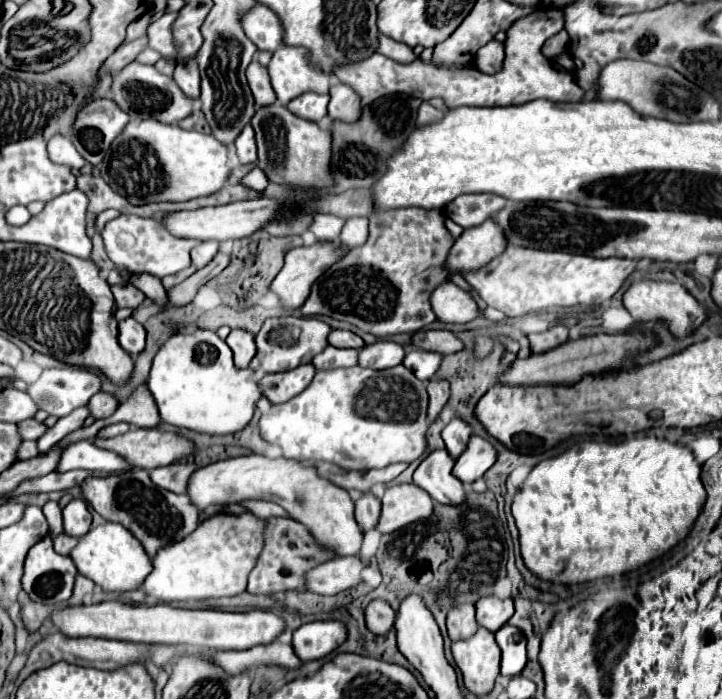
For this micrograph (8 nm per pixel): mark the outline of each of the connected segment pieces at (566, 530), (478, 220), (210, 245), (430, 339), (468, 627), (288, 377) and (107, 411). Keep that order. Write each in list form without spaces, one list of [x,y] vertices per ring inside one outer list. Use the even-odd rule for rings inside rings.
[[[635,437],[631,441],[625,443],[601,443],[601,441],[591,441],[591,443],[579,443],[571,449],[567,449],[563,455],[555,457],[555,459],[545,459],[541,461],[527,477],[525,485],[521,487],[521,491],[517,491],[515,499],[513,499],[513,517],[519,529],[519,541],[521,541],[521,555],[523,561],[527,565],[527,569],[543,579],[543,581],[551,581],[551,583],[561,583],[561,585],[577,585],[577,583],[587,583],[587,581],[595,581],[601,577],[613,577],[613,575],[623,575],[629,571],[635,571],[643,565],[647,565],[649,561],[665,555],[671,547],[675,547],[679,541],[683,541],[689,531],[693,529],[695,519],[699,517],[703,505],[705,505],[705,489],[701,483],[701,465],[695,461],[691,449],[687,447],[679,447],[675,443],[669,443],[665,439],[657,439],[657,437]]]
[[[471,193],[471,195],[459,195],[459,199],[447,203],[443,211],[463,229],[471,229],[481,225],[485,219],[493,217],[503,207],[505,197],[493,193]]]
[[[203,241],[201,245],[197,245],[197,247],[191,251],[193,265],[195,265],[197,269],[205,267],[205,265],[215,257],[217,247],[219,247],[219,243],[217,243],[217,241]]]
[[[417,331],[415,335],[411,335],[411,345],[441,355],[455,353],[459,351],[459,347],[463,347],[463,343],[459,343],[459,339],[451,331]]]
[[[465,605],[465,607],[455,607],[447,615],[447,631],[451,641],[461,641],[469,639],[477,631],[477,621],[475,621],[475,607]]]
[[[307,363],[307,365],[299,365],[291,371],[269,373],[259,381],[259,385],[261,385],[263,395],[271,403],[285,403],[285,401],[293,399],[295,395],[299,395],[311,383],[313,375],[315,375],[315,367],[311,367],[311,363]]]
[[[99,391],[97,395],[91,397],[91,401],[87,403],[91,415],[95,419],[103,419],[103,417],[109,417],[115,413],[115,409],[119,407],[119,401],[115,399],[113,393],[105,393],[105,391]]]

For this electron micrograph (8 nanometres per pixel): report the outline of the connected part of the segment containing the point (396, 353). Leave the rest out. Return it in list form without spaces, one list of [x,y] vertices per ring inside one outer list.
[[[377,341],[359,351],[359,367],[391,369],[403,361],[405,349],[393,341]]]

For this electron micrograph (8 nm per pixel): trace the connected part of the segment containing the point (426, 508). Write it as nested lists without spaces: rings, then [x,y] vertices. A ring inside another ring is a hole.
[[[413,483],[387,487],[381,503],[383,509],[375,527],[381,533],[391,533],[409,523],[429,519],[435,507],[435,501],[429,499],[429,493]]]

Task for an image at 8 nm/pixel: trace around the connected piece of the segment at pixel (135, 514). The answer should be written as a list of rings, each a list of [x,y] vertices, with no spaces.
[[[133,469],[119,477],[87,479],[81,489],[91,507],[105,521],[121,523],[125,529],[129,529],[141,541],[151,559],[165,545],[183,541],[199,525],[199,509],[191,503],[191,499],[187,495],[175,495],[171,491],[159,489],[143,469]]]

